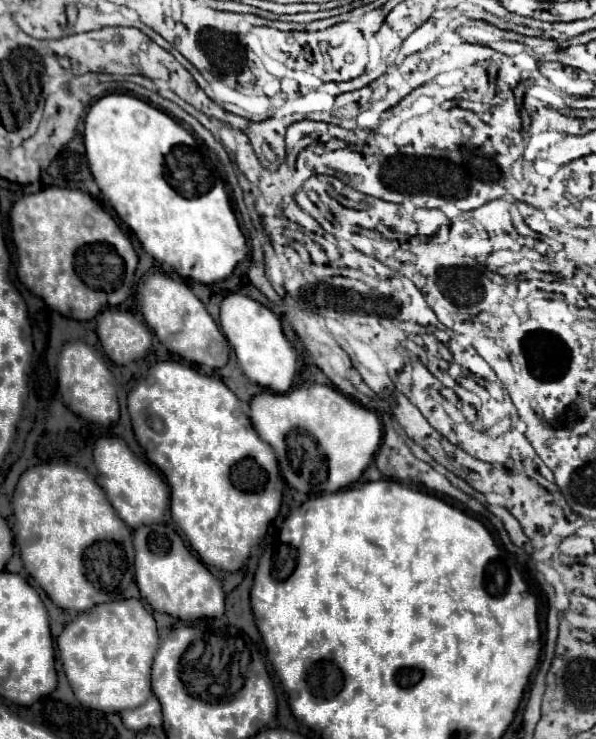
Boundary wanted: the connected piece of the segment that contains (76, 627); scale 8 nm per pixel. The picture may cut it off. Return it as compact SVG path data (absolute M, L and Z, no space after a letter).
M141 599L97 605L65 625L57 637L59 657L77 701L103 713L121 713L151 697L151 663L159 645L153 615Z

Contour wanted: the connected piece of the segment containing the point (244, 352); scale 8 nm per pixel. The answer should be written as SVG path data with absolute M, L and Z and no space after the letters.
M233 293L227 295L221 303L221 331L225 333L227 341L235 349L237 361L243 369L243 373L257 385L271 389L275 393L285 393L293 385L293 377L297 375L301 361L293 345L287 341L281 319L265 305L253 301L247 295Z

